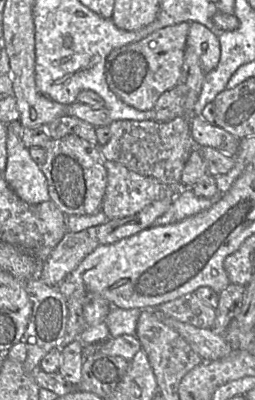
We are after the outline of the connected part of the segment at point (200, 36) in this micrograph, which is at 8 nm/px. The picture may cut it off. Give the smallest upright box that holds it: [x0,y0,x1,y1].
[187,22,220,74]

